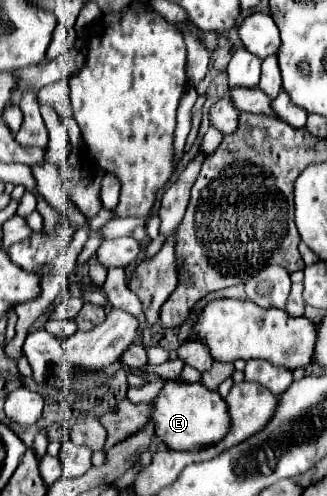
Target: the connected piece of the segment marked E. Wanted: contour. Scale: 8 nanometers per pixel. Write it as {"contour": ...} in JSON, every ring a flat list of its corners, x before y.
{"contour":[[168,379,152,401,152,421,156,423,156,437,170,449,200,449,218,443,228,433,226,401,218,391,208,391,202,383,188,383,182,379]]}

